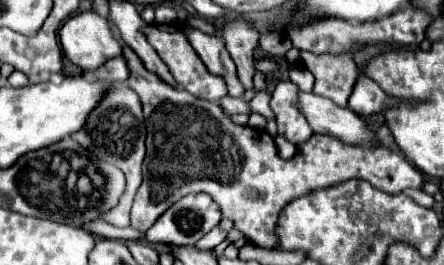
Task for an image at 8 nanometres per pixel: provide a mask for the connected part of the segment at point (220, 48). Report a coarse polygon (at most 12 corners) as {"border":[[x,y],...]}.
{"border":[[183,26],[209,72],[225,78],[229,96],[243,96],[235,62],[217,34]]}

